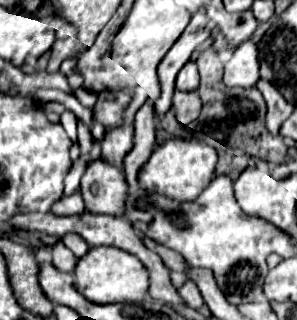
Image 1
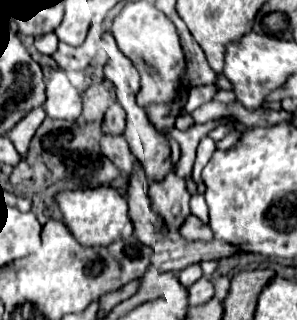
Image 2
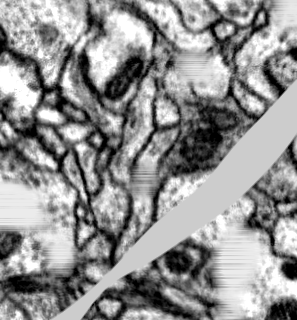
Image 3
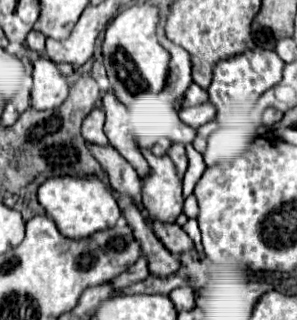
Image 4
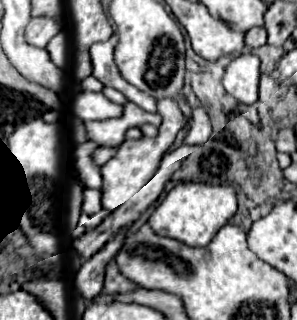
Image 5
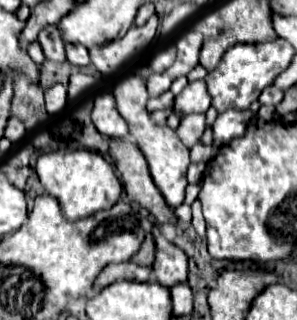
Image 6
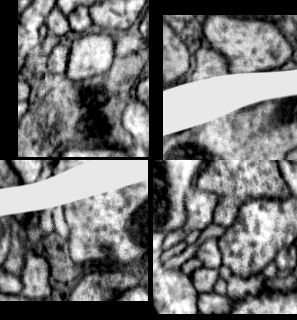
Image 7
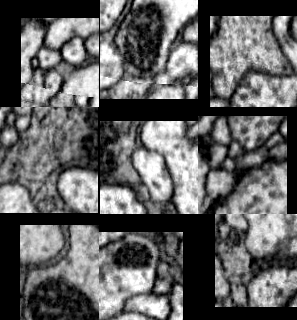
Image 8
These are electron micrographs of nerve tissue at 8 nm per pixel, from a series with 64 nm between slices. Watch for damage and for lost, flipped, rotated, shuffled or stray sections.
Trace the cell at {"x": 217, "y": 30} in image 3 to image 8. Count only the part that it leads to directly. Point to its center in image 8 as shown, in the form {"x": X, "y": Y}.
{"x": 74, "y": 53}

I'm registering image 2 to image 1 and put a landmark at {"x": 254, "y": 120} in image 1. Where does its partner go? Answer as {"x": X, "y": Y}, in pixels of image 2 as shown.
{"x": 46, "y": 153}

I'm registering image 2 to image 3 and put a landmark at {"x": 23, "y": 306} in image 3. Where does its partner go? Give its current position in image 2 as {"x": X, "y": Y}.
{"x": 261, "y": 285}

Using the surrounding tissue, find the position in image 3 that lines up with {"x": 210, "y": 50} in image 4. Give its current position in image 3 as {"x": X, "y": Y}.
{"x": 39, "y": 52}

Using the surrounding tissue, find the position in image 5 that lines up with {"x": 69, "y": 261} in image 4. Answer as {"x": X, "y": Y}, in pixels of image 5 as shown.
{"x": 204, "y": 270}

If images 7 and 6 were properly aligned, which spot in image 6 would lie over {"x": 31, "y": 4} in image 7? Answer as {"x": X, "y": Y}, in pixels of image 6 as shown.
{"x": 25, "y": 28}

